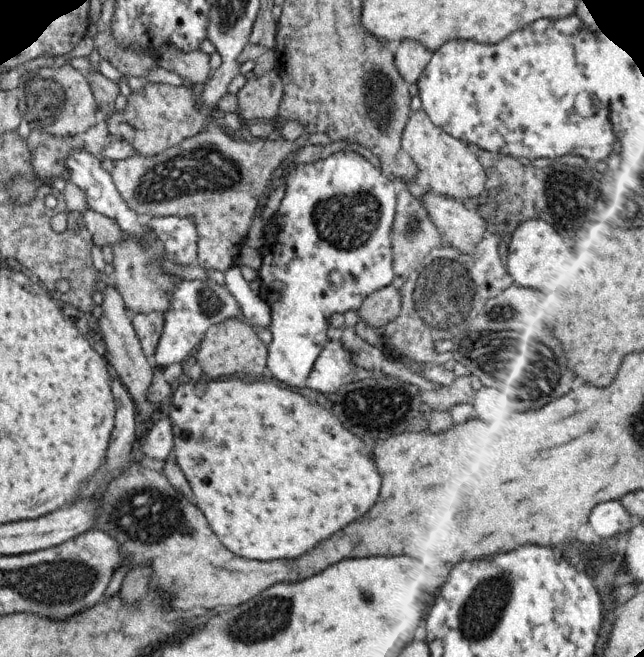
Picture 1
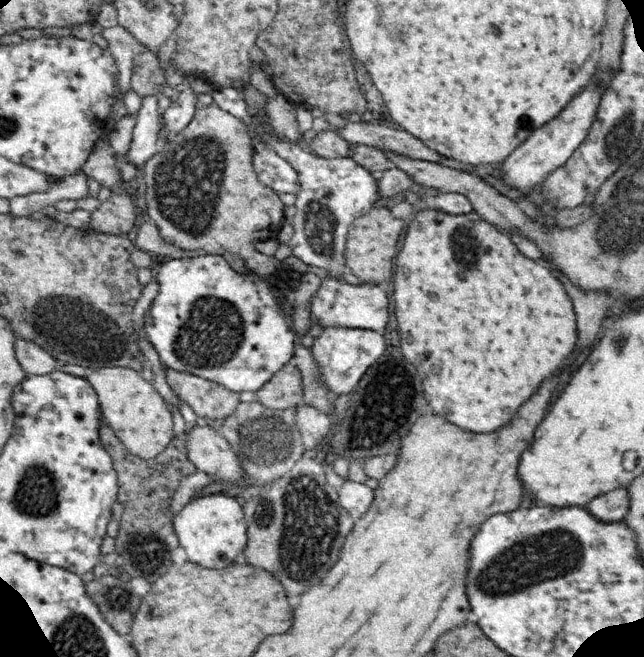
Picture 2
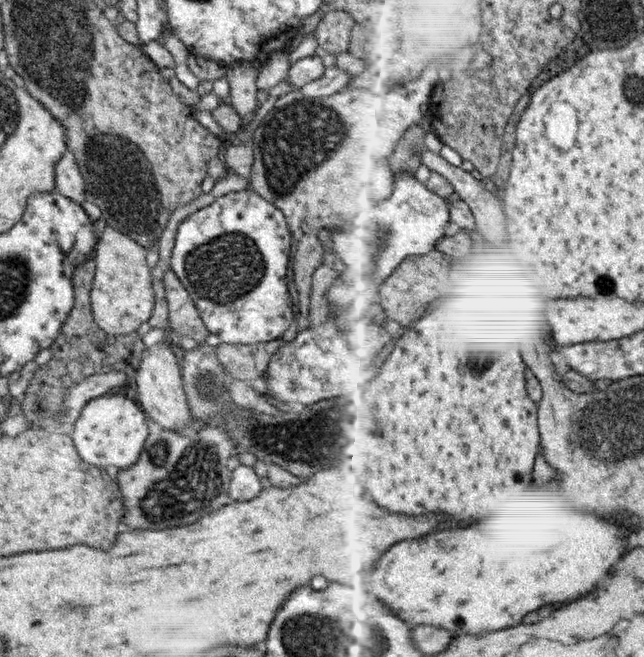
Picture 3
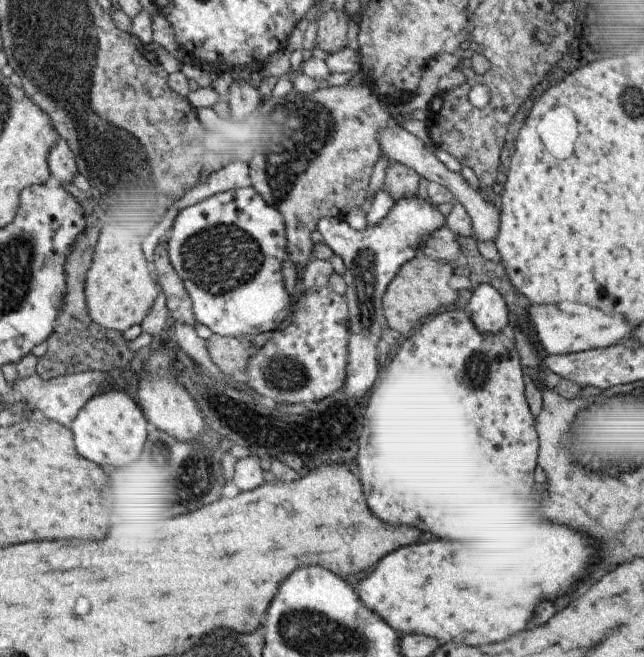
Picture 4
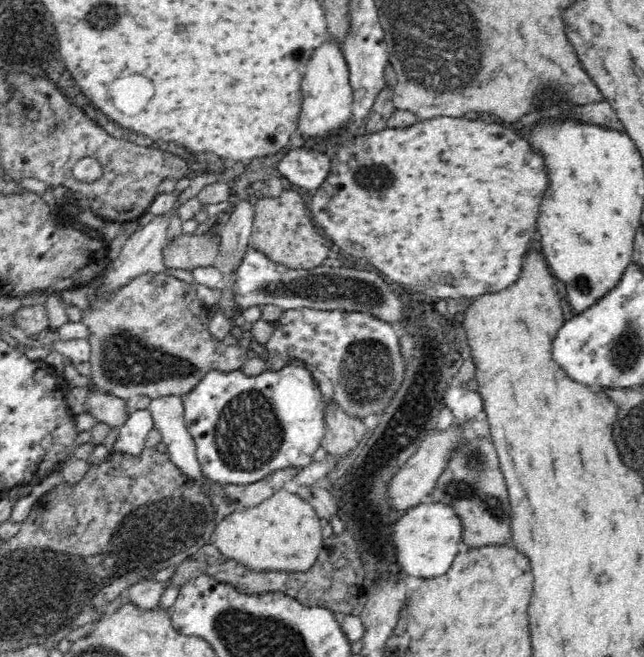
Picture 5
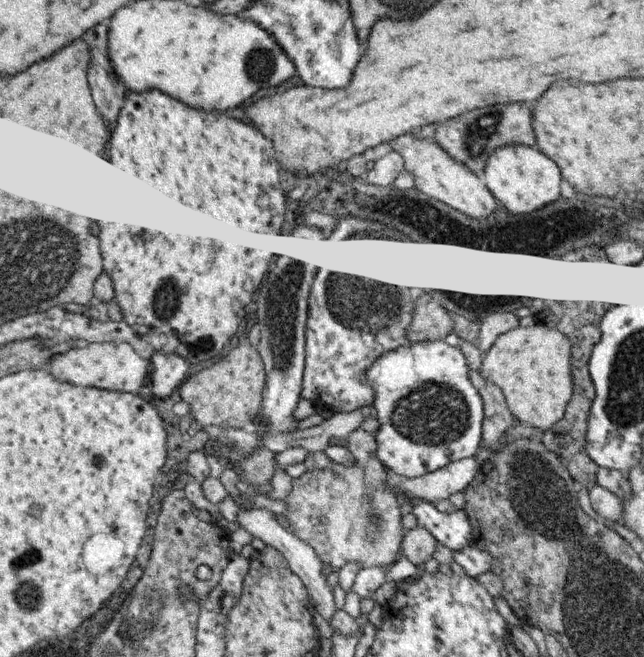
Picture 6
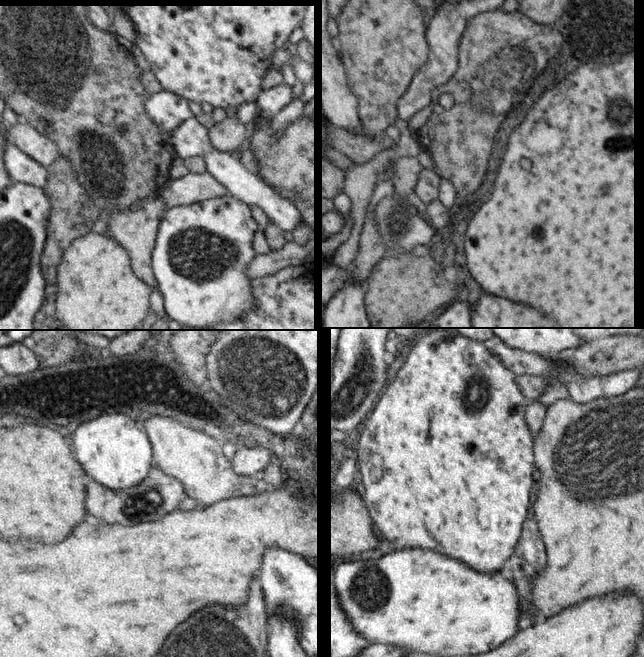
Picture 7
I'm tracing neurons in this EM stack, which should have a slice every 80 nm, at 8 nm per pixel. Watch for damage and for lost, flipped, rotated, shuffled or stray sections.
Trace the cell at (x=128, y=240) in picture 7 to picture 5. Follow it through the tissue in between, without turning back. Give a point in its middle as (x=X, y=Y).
(x=245, y=493)

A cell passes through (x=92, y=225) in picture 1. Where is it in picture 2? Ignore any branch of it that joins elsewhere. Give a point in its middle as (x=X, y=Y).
(x=280, y=111)

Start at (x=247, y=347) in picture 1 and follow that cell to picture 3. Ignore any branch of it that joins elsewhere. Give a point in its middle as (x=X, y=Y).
(x=418, y=282)

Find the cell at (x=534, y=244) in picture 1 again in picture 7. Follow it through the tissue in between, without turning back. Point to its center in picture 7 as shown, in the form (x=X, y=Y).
(x=114, y=449)

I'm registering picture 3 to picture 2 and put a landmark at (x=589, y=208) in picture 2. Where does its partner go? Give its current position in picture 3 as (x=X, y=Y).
(x=607, y=389)

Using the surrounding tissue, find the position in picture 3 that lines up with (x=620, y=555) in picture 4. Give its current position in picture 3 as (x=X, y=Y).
(x=620, y=549)

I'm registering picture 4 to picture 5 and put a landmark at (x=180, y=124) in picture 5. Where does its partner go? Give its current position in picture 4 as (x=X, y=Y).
(x=525, y=184)

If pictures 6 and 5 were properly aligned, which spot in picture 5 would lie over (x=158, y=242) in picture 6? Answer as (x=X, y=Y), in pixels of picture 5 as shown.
(x=440, y=178)

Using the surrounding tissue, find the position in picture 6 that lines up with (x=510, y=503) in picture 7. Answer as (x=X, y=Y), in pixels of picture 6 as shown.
(x=133, y=147)

